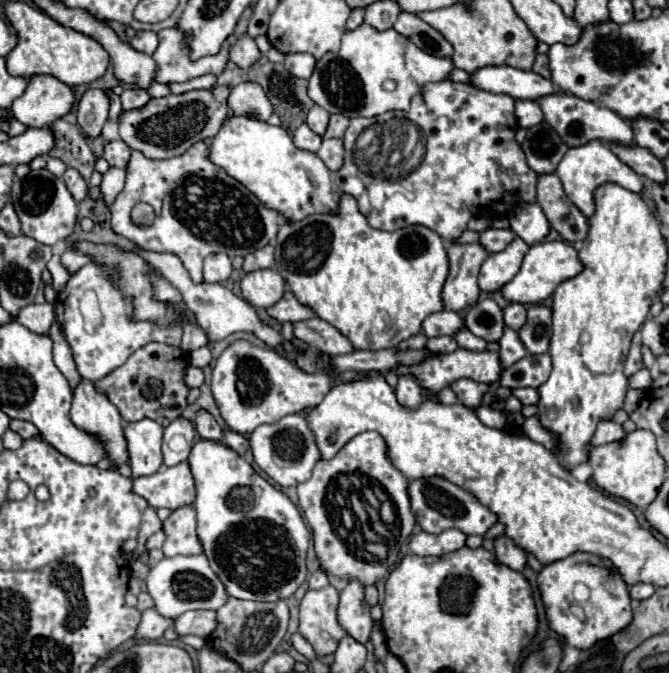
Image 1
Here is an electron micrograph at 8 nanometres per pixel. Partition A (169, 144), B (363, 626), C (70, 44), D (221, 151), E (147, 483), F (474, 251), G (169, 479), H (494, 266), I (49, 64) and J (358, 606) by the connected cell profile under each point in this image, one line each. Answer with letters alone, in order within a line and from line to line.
A
B J
C I
D
E G
F
H

